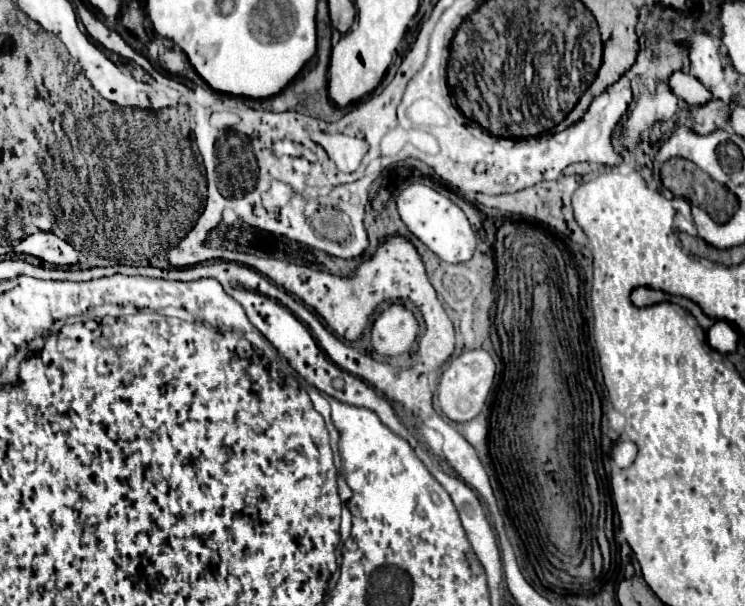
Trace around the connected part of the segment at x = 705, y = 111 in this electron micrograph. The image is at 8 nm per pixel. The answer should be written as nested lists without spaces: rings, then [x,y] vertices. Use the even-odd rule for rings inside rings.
[[[710,100],[700,106],[690,106],[690,120],[696,134],[710,134],[728,122],[728,106],[722,100]]]

